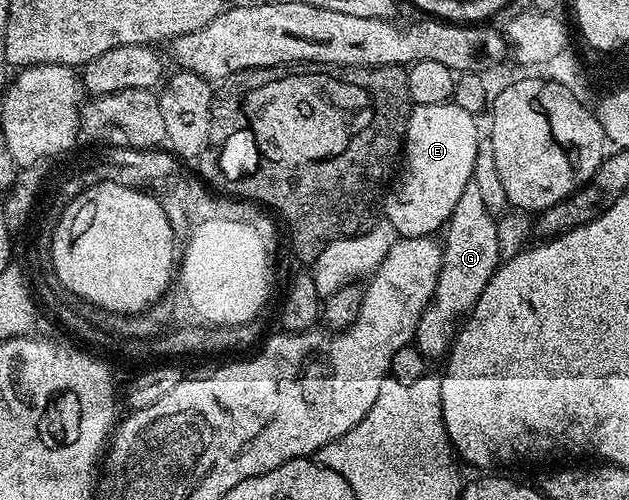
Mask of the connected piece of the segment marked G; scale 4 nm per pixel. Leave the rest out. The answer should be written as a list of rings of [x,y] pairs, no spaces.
[[[472,181],[467,184],[467,188],[463,188],[463,196],[459,196],[455,212],[451,212],[444,234],[437,287],[429,307],[421,313],[415,335],[417,349],[429,360],[444,359],[448,355],[459,323],[477,303],[483,288],[487,288],[503,258],[499,248],[497,218],[487,208],[487,204],[483,204],[483,196]]]

